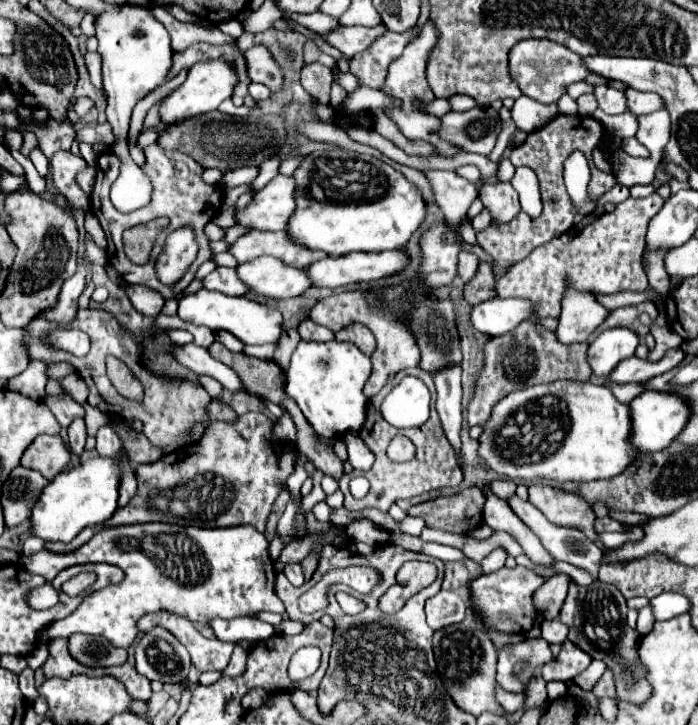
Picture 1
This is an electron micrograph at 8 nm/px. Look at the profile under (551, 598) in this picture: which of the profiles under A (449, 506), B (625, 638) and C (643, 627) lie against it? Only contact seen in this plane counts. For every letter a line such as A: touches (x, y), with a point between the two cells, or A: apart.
A: apart
B: touches (565, 599)
C: apart

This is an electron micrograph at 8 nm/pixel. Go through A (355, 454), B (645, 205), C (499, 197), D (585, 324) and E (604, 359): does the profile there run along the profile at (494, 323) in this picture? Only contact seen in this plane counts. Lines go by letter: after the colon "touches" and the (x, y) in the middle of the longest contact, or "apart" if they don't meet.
A: apart
B: touches (521, 298)
C: apart
D: apart
E: apart

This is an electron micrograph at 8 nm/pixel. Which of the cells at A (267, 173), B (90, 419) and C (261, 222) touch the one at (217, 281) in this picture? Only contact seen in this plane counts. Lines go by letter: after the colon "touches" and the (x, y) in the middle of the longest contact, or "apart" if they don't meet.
A: apart
B: apart
C: apart

